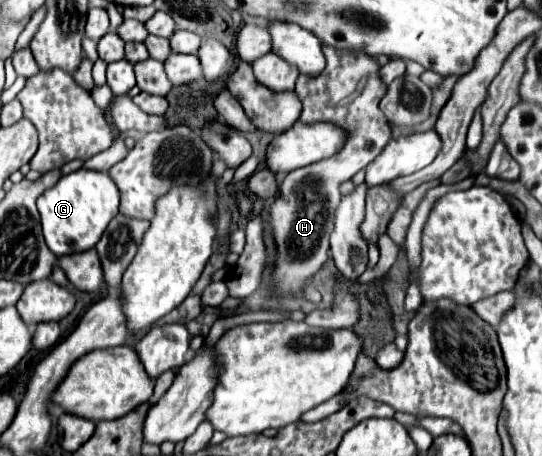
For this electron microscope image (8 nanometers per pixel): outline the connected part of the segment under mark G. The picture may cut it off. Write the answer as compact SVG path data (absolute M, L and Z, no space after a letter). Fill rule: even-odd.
M80 168L72 174L62 176L54 188L46 190L38 198L42 232L48 248L56 256L86 252L94 248L108 222L118 214L118 204L120 190L116 188L116 182L110 178L108 172Z

